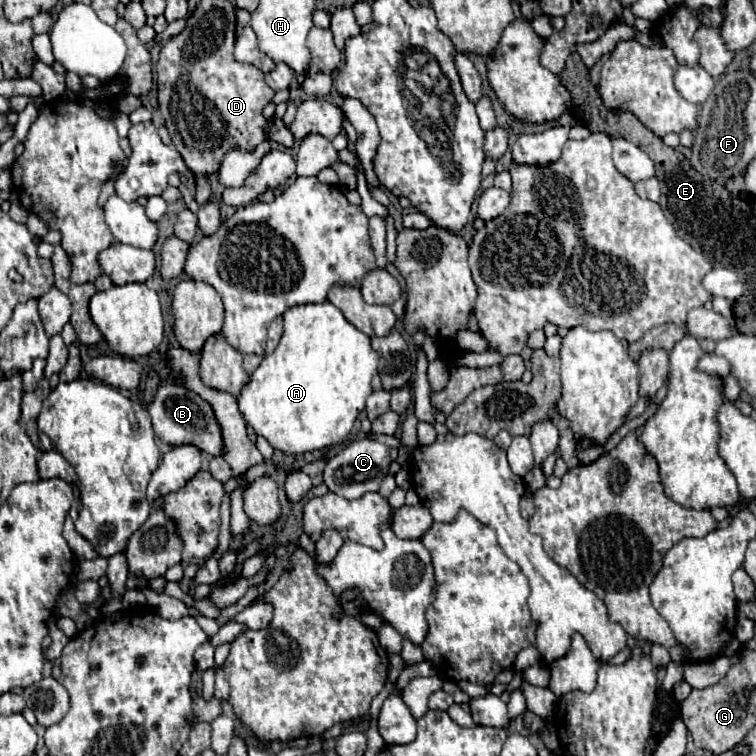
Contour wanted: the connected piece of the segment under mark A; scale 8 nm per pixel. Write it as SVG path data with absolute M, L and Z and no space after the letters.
M329 301L291 307L285 311L285 331L277 349L263 357L261 365L251 375L251 381L243 387L239 395L239 411L247 425L253 427L255 435L265 437L273 449L287 455L299 455L341 443L351 433L357 415L365 409L377 363L379 355L371 349L369 337L353 327Z

